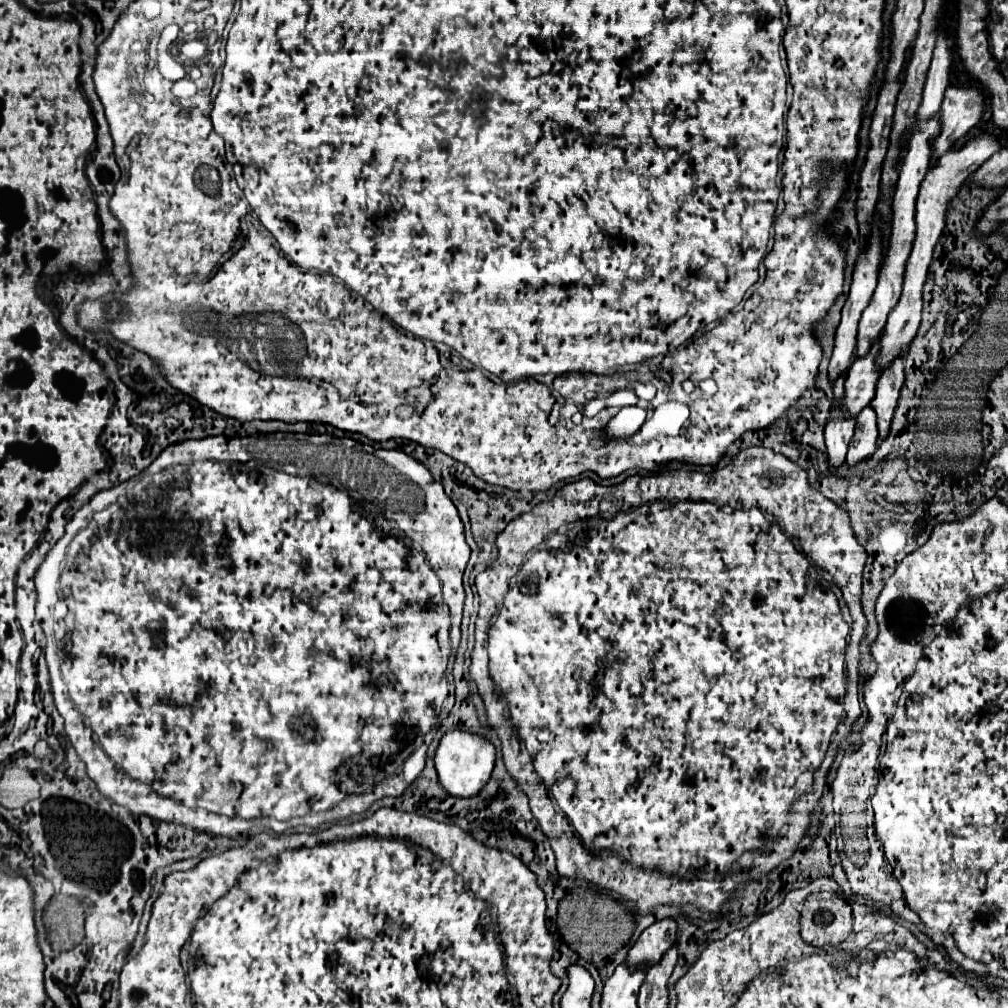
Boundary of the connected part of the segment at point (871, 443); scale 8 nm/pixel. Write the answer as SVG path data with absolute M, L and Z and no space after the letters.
M867 406L857 416L855 436L853 436L849 452L847 452L847 462L851 462L851 466L853 466L859 460L865 460L867 456L871 456L875 452L877 438L879 438L879 432L875 426L875 410L871 410L871 406Z

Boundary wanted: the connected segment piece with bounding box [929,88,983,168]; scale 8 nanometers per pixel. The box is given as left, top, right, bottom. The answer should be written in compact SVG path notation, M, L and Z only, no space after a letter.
M947 88L941 106L941 132L931 138L931 166L951 150L951 146L965 136L981 118L983 96L973 88Z

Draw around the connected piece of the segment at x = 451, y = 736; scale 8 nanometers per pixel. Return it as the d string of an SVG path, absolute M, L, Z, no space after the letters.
M455 730L455 732L447 732L441 738L433 762L439 784L443 786L443 790L447 790L447 794L451 794L453 798L473 798L475 794L479 794L479 790L483 790L483 786L491 778L495 766L495 748L483 736Z

